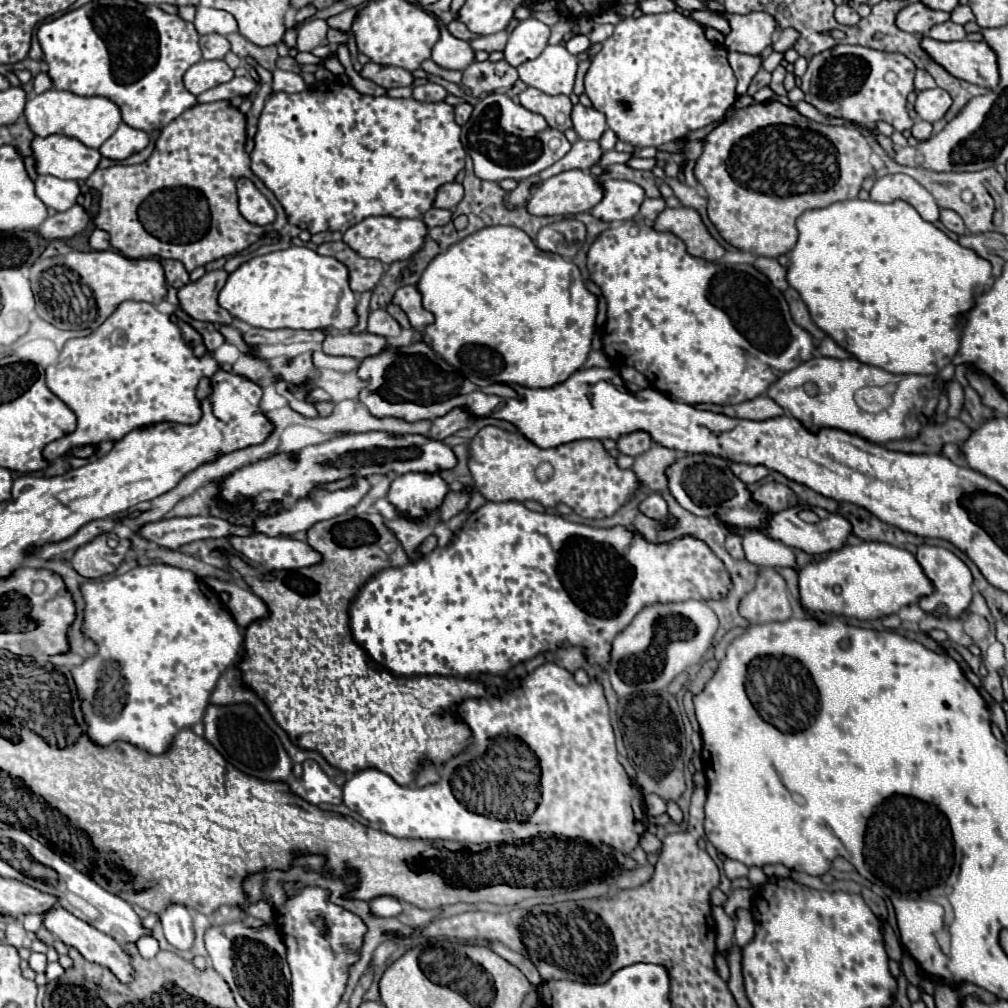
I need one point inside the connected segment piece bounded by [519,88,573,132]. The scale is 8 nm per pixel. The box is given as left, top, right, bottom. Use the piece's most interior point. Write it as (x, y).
(556, 110)

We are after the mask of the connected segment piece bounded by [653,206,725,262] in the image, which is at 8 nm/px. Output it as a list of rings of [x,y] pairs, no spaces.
[[[677,206],[677,208],[665,208],[657,220],[655,220],[655,230],[667,230],[679,236],[685,244],[689,254],[703,258],[703,260],[719,260],[725,256],[723,246],[709,234],[705,228],[699,212],[695,208],[687,206]]]

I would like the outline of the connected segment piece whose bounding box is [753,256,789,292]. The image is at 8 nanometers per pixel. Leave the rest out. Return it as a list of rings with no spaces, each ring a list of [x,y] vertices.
[[[759,256],[753,266],[757,266],[773,282],[773,286],[777,286],[781,292],[785,292],[789,288],[789,284],[787,284],[787,268],[783,268],[775,258]]]

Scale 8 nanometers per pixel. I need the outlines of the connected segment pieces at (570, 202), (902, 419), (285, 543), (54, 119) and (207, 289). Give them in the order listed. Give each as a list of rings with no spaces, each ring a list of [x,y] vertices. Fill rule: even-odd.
[[[567,170],[561,172],[545,182],[531,194],[527,202],[527,210],[535,216],[567,216],[567,214],[579,214],[593,210],[605,196],[605,188],[597,176],[583,170]]]
[[[817,354],[809,362],[785,372],[777,382],[773,382],[767,396],[793,414],[799,422],[805,422],[809,430],[837,428],[869,442],[883,444],[897,438],[913,438],[913,434],[917,434],[917,430],[933,418],[937,408],[937,392],[939,382],[935,376],[895,376],[885,370],[877,370],[875,366],[865,366],[853,358],[837,360]],[[865,386],[893,386],[891,406],[879,414],[863,412],[855,404],[853,394]]]
[[[253,534],[249,538],[229,538],[229,542],[237,554],[247,556],[267,570],[295,570],[321,560],[321,554],[317,554],[307,542],[299,542],[289,536],[269,538]]]
[[[47,90],[43,94],[33,96],[25,106],[25,118],[29,122],[29,128],[41,136],[69,136],[79,142],[83,142],[89,148],[101,148],[101,144],[111,138],[111,134],[121,124],[121,110],[115,102],[111,102],[105,96],[79,96],[73,92],[61,92],[61,90]]]
[[[213,270],[207,272],[203,278],[199,278],[195,284],[189,282],[179,290],[179,302],[181,308],[193,318],[203,320],[211,324],[231,324],[233,316],[223,310],[217,302],[219,290],[225,286],[229,274],[225,270]]]

